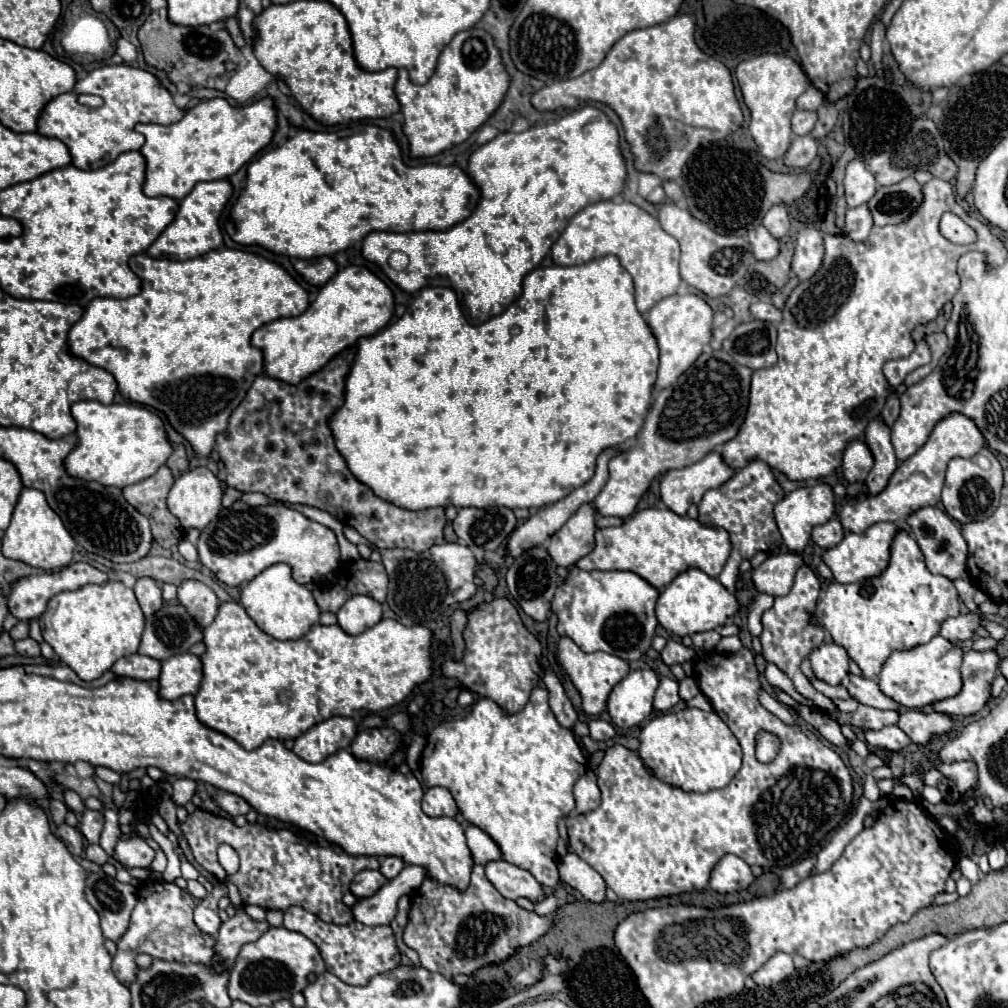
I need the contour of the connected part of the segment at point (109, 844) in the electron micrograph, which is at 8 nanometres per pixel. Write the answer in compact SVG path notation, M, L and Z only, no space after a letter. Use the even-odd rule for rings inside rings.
M104 808L102 810L106 822L104 822L104 832L100 836L100 846L104 848L104 852L108 856L114 854L114 846L120 838L120 824L118 824L118 812L116 810L110 810L110 808Z

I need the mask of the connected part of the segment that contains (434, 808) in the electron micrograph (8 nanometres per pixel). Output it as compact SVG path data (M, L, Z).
M428 788L424 792L424 798L422 798L422 810L428 814L428 816L450 816L454 818L458 808L454 804L454 798L452 794L446 790L446 788Z

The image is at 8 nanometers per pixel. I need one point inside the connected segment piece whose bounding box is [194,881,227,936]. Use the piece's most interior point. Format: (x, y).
(206, 917)

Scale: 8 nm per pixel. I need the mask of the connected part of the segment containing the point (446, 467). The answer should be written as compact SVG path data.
M604 256L580 266L548 266L532 270L524 276L520 298L482 326L470 326L466 322L454 290L422 288L400 320L374 336L360 338L356 346L358 352L344 384L344 404L328 420L336 450L354 478L366 484L378 498L414 512L436 506L542 508L566 498L574 488L586 484L594 476L596 458L604 448L620 446L640 432L658 370L658 344L646 320L636 310L632 276L620 266L616 256Z

